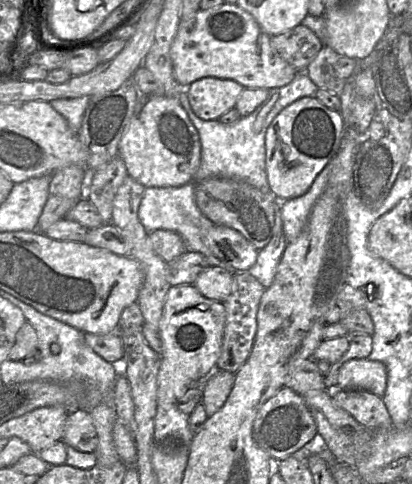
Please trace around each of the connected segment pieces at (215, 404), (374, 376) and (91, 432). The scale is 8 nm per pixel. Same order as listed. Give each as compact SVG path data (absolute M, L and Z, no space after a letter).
M215 369L202 385L202 402L207 417L219 411L227 400L235 380L234 373Z
M350 359L339 370L337 389L361 389L382 397L387 385L387 369L376 360Z
M82 409L69 411L62 441L81 452L94 453L96 451L99 440L89 411Z

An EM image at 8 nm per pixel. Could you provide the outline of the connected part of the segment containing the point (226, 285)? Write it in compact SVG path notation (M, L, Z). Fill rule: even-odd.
M208 266L193 285L206 298L223 302L231 293L234 275L219 266Z

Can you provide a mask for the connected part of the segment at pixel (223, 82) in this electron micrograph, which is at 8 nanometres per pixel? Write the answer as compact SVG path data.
M204 77L187 88L193 112L202 120L218 120L233 109L244 87L234 80Z

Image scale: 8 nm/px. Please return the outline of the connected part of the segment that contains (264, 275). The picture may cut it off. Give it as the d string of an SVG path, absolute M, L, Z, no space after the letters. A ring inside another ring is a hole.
M276 211L270 241L263 249L258 251L255 264L248 271L239 271L239 273L249 273L255 277L265 289L270 287L286 245L287 241L283 232L280 211Z

